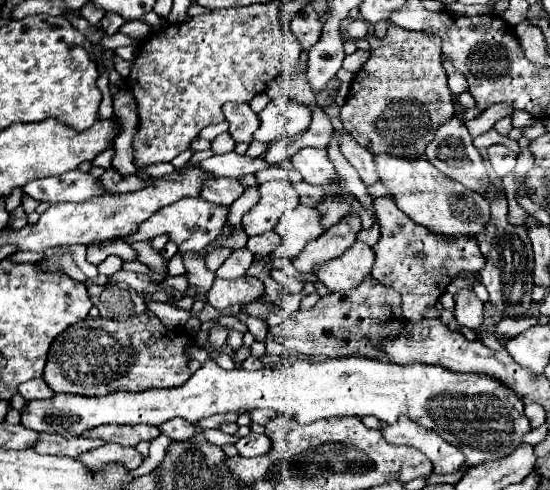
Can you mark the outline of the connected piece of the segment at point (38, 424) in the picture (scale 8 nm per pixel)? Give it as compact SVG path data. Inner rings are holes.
M343 357L343 359L327 359L321 363L309 363L307 359L299 359L289 367L275 367L275 369L233 369L225 371L217 363L209 361L199 371L191 375L191 379L175 389L149 389L141 393L109 393L105 397L79 397L57 393L53 399L45 401L31 401L21 415L21 423L27 429L37 433L57 433L63 437L79 437L83 431L115 423L115 425L161 425L173 417L183 417L189 423L197 423L201 417L209 417L215 413L225 411L253 411L253 409L275 409L301 425L315 423L319 419L329 417L363 417L373 415L389 425L397 421L397 415L407 415L415 423L435 431L451 445L459 447L465 453L469 465L479 465L487 459L507 457L507 451L513 451L521 445L525 433L529 433L529 421L523 413L523 401L503 383L491 379L489 375L475 375L475 373L455 373L447 371L445 367L411 363L411 365L395 365L379 359L363 359L363 357Z

